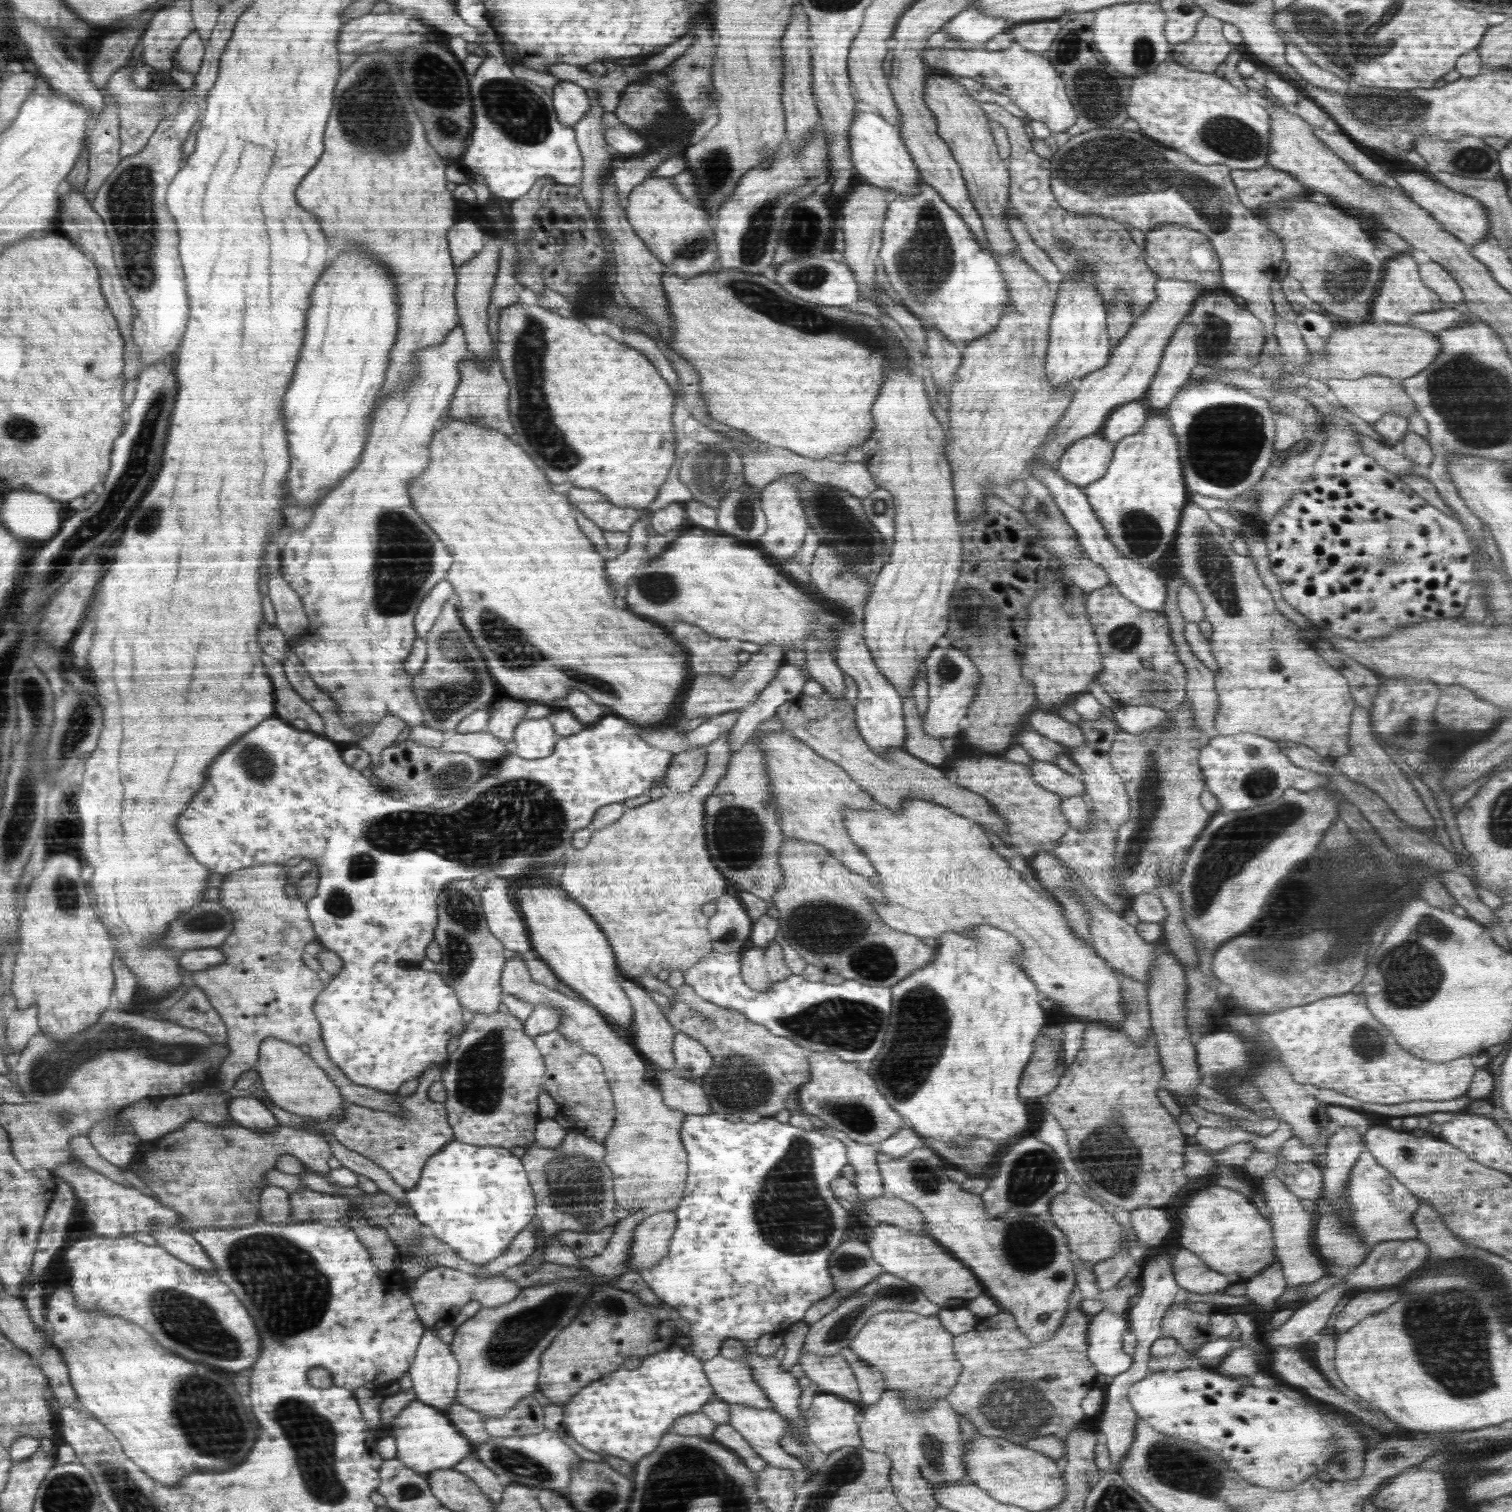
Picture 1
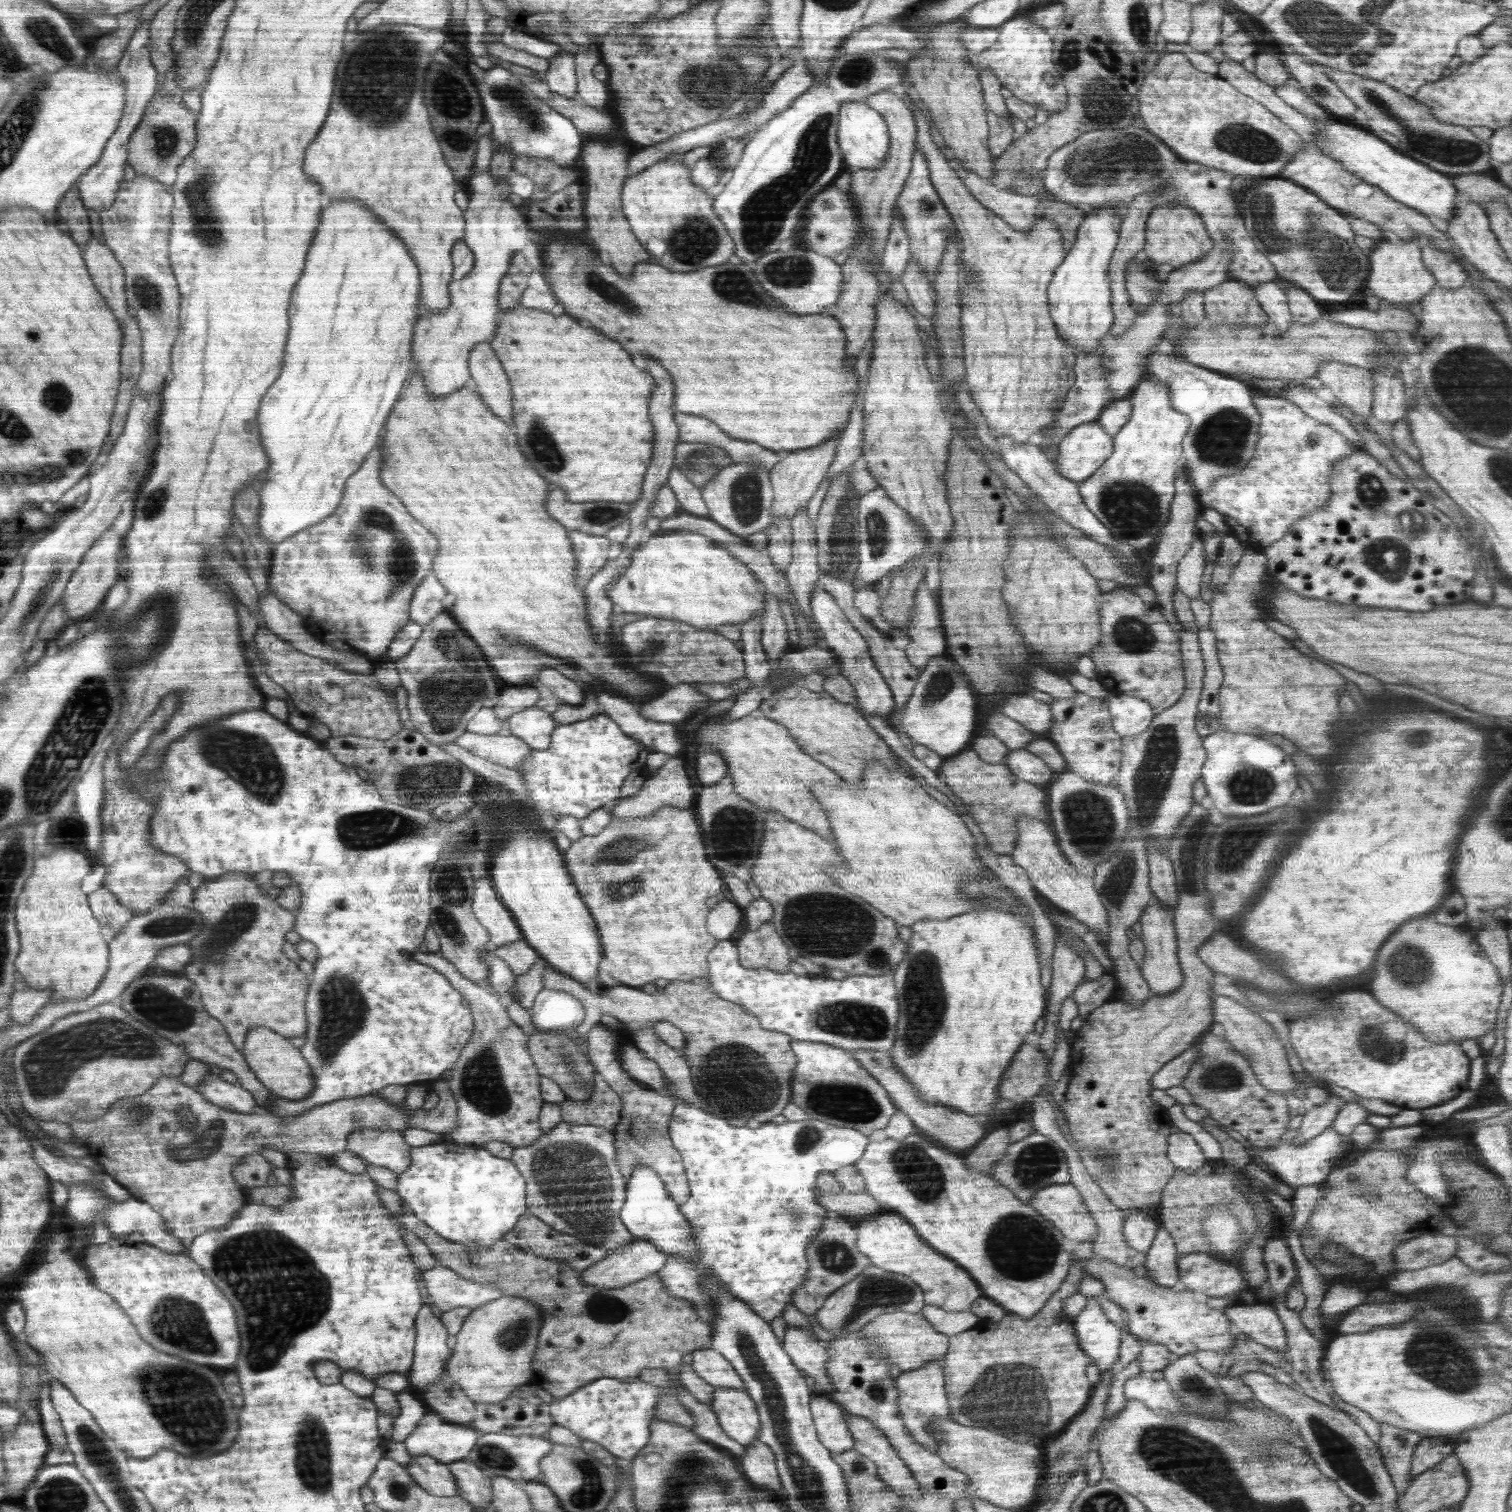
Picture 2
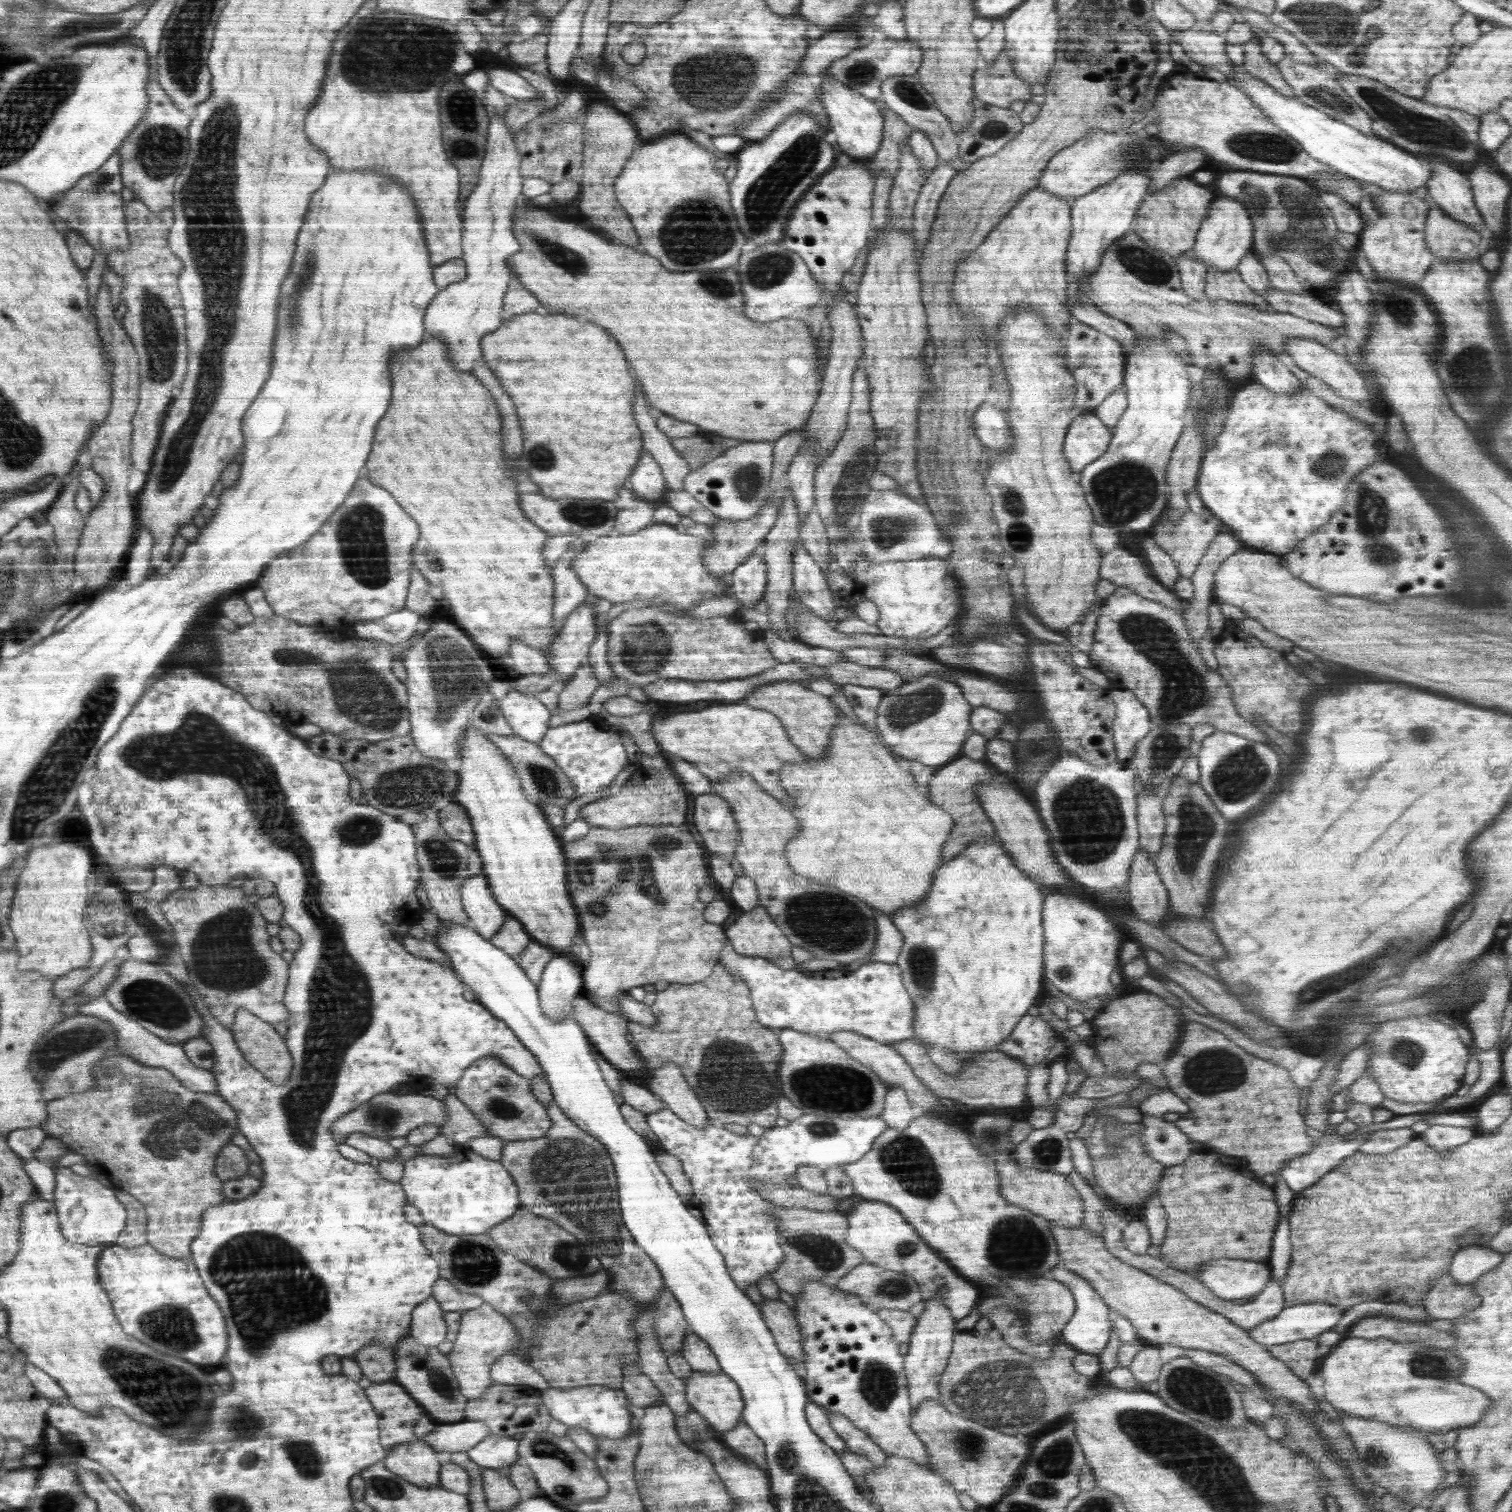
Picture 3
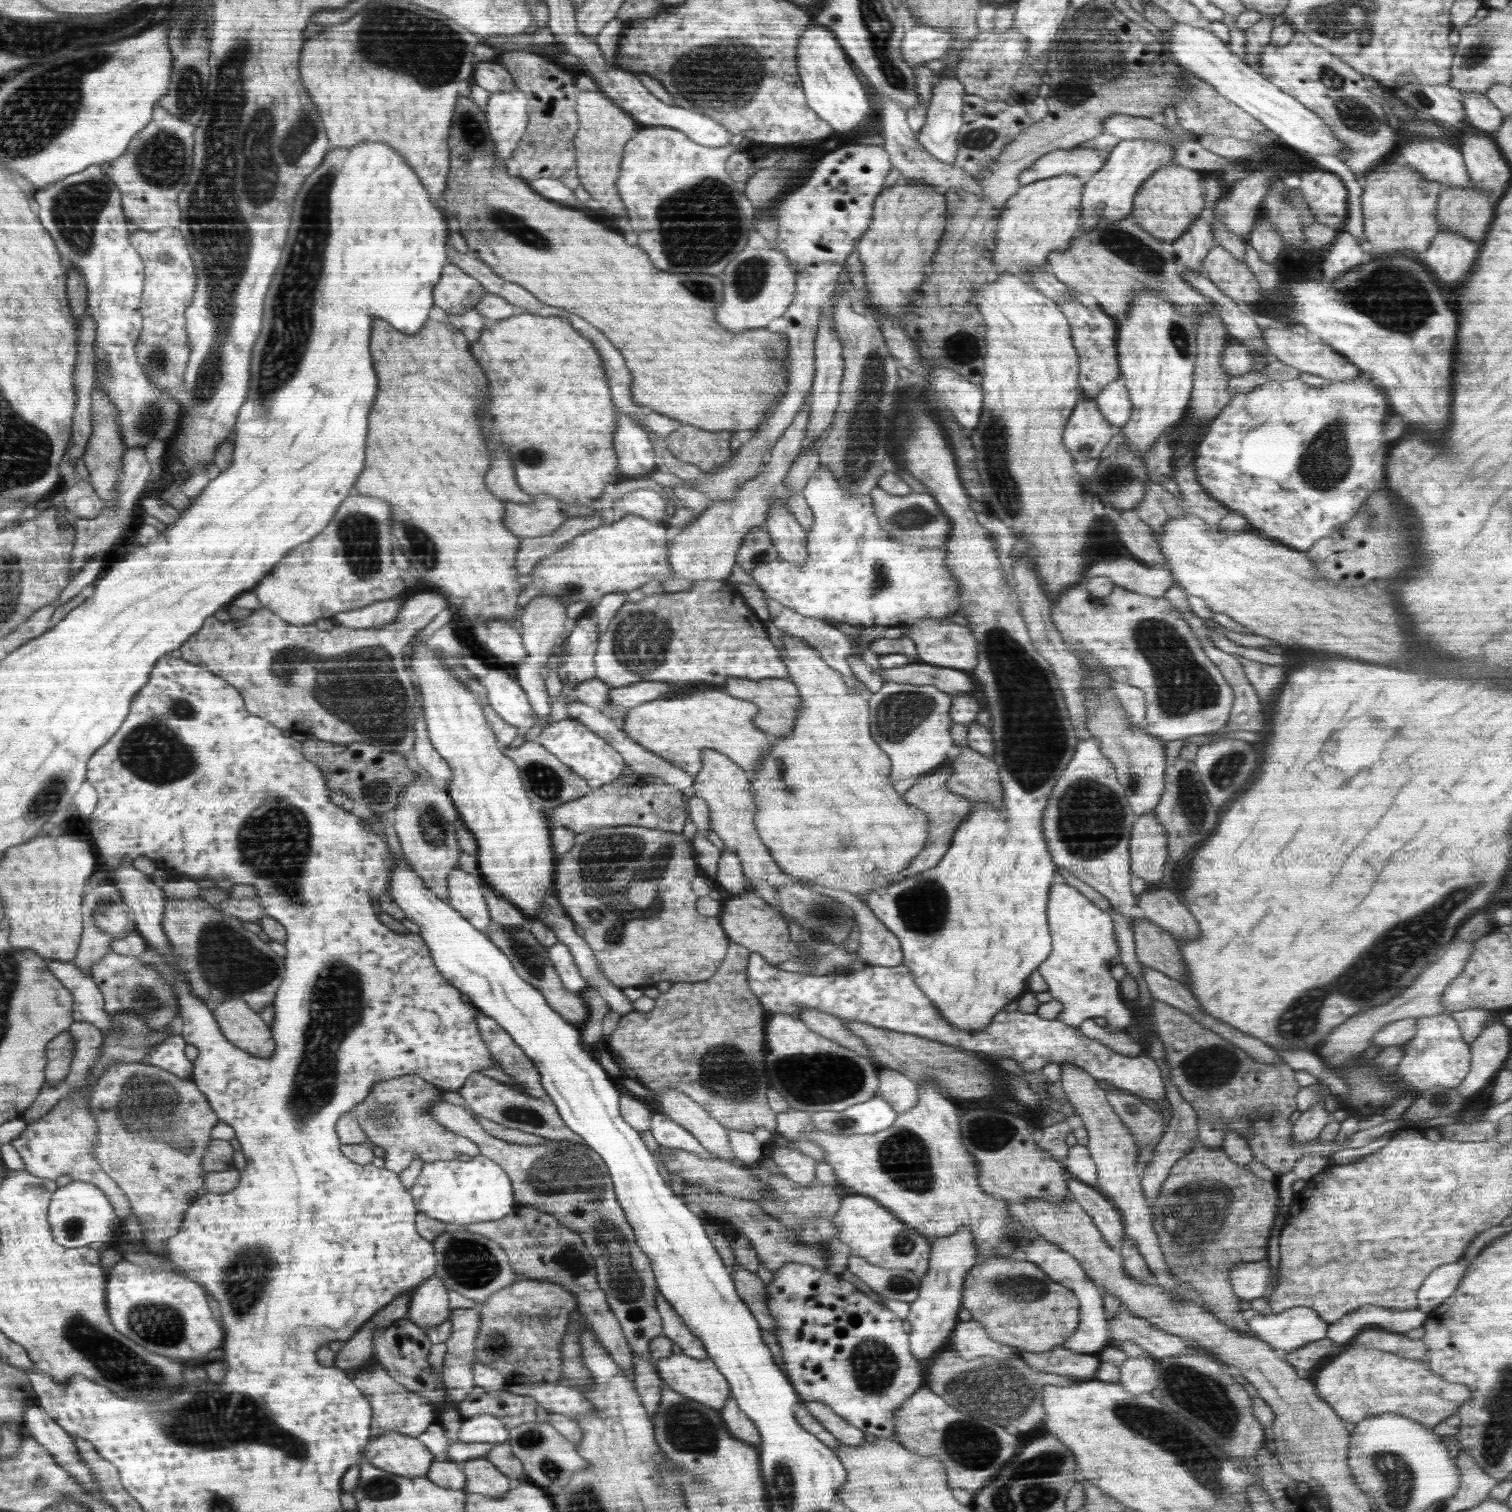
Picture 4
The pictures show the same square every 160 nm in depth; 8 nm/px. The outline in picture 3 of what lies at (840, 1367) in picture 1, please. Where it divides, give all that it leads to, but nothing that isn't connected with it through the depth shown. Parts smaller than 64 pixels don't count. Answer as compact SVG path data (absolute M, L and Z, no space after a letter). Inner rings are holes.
M766 1297L760 1310L782 1352L803 1361L805 1351L802 1350L799 1322L795 1319L793 1310L781 1299L767 1299Z

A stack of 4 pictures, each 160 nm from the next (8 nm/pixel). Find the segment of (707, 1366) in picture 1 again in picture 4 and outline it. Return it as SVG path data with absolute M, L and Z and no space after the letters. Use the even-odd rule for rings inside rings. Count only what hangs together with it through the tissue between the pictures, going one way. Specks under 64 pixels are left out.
M658 1290L658 1311L662 1315L662 1334L676 1344L677 1351L690 1355L692 1358L702 1360L708 1357L708 1349L704 1343L687 1327L681 1315L660 1294Z

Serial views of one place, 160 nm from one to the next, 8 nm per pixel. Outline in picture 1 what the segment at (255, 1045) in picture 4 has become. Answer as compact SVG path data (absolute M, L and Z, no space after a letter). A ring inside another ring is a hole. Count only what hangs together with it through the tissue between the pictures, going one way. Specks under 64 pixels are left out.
M270 1037L260 1046L260 1058L256 1066L262 1089L276 1106L316 1121L336 1119L341 1122L345 1117L348 1104L340 1087L330 1079L324 1068L317 1066L313 1057L301 1051L299 1046Z

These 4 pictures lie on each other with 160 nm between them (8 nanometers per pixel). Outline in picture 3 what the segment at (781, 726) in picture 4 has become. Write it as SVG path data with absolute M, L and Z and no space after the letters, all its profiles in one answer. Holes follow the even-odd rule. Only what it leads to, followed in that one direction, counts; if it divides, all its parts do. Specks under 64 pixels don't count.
M774 681L752 689L742 701L754 708L777 715L794 746L808 757L825 757L825 754L829 753L829 746L833 740L833 726L837 725L837 718L842 714L830 701L830 697L816 693L800 685L800 682Z

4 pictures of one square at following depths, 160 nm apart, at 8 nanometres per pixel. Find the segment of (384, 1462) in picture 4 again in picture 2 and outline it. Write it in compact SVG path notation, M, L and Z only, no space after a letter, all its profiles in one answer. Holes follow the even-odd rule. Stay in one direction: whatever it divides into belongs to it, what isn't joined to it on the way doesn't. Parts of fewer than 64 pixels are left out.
M424 1456L412 1457L405 1469L417 1484L439 1497L456 1497L460 1494L457 1476L449 1469L449 1465L438 1459Z

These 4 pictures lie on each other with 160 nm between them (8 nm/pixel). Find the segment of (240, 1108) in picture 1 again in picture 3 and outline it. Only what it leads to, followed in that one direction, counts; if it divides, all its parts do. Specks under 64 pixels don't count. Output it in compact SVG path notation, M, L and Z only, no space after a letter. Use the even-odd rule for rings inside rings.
M106 996L95 998L94 1002L90 1002L88 1006L82 1006L80 1013L93 1014L94 1016L105 1018L105 1020L111 1022L117 1030L117 1036L120 1038L120 1045L122 1048L125 1049L129 1056L137 1058L141 1065L161 1067L173 1072L173 1074L176 1075L186 1087L189 1087L190 1090L217 1094L215 1080L213 1079L214 1075L210 1073L210 1070L204 1070L204 1068L198 1068L198 1066L192 1064L192 1062L188 1060L188 1057L186 1057L182 1045L169 1043L164 1039L154 1036L154 1034L148 1032L148 1030L143 1029L136 1021L131 1021L126 1014L116 1009Z

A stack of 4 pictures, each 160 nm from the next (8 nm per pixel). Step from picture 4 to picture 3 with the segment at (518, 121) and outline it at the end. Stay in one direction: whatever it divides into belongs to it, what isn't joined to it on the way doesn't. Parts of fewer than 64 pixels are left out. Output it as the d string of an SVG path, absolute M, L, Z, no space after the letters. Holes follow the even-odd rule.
M493 118L489 128L489 144L486 149L485 161L482 162L482 170L477 188L464 202L466 215L465 234L463 245L465 256L461 259L468 267L468 276L462 282L440 290L433 298L432 304L426 309L424 325L427 332L426 338L434 337L442 339L449 348L449 358L454 366L461 371L472 370L474 360L483 356L482 338L492 333L494 329L500 328L506 318L504 312L505 294L513 286L512 266L509 266L510 258L522 252L521 243L514 233L513 226L516 224L516 208L518 196L523 192L523 176L521 175L521 153L517 150L516 138L512 131L506 126L504 118Z

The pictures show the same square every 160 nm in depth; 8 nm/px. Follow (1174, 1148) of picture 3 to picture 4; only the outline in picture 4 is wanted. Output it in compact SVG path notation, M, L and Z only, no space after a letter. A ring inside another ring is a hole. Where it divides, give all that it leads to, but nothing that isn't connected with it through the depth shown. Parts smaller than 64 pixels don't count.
M1058 882L1049 892L1049 932L1053 951L1037 970L1049 986L1052 999L1062 1004L1059 1021L1077 1028L1087 1019L1101 1016L1112 1030L1125 1031L1131 1023L1130 1005L1122 1000L1120 983L1110 975L1112 960L1119 956L1116 929L1109 913L1102 911L1075 887ZM1112 1087L1107 1092L1107 1102L1112 1105L1121 1122L1130 1128L1138 1146L1138 1152L1150 1150L1162 1138L1168 1119L1153 1111L1134 1095L1124 1093L1122 1088Z

